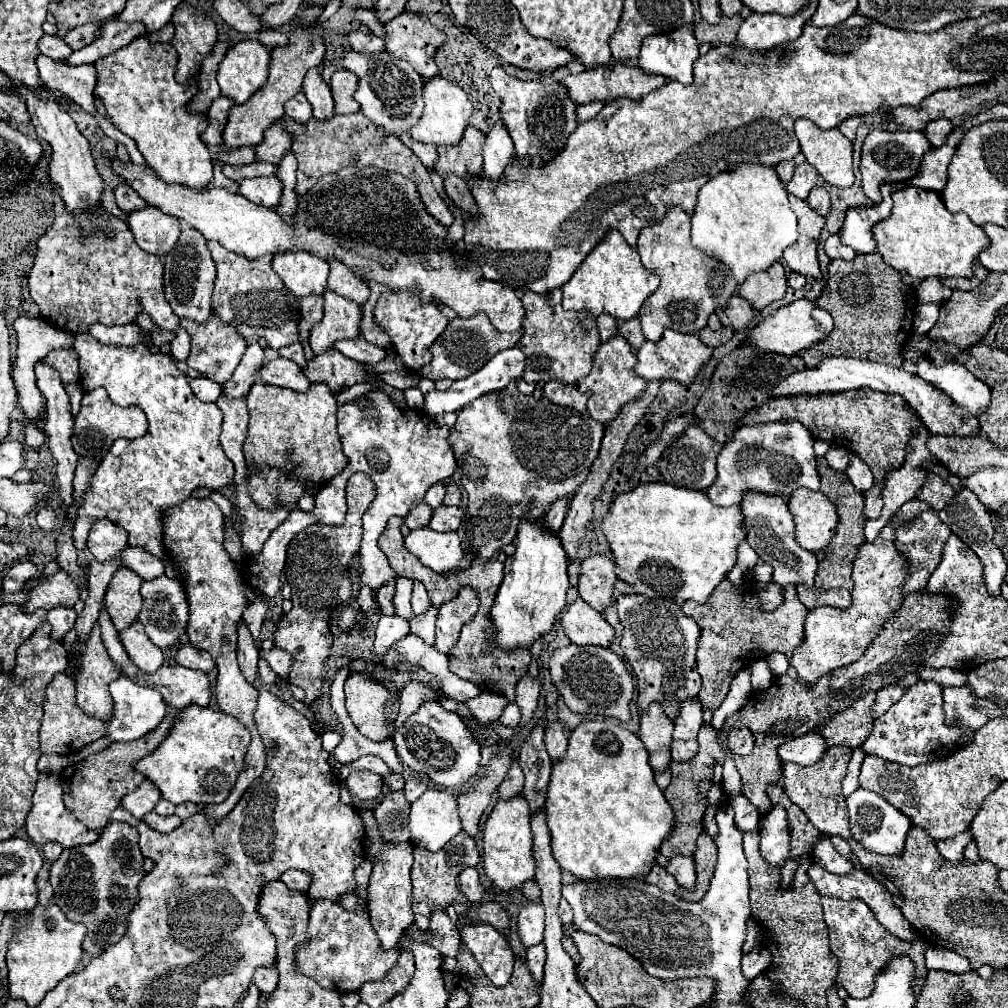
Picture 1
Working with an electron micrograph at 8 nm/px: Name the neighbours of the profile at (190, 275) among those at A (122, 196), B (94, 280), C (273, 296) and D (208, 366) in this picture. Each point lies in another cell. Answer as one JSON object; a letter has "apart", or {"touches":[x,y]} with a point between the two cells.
{"A":"apart","B":{"touches":[164,294]},"C":{"touches":[215,277]},"D":{"touches":[197,321]}}

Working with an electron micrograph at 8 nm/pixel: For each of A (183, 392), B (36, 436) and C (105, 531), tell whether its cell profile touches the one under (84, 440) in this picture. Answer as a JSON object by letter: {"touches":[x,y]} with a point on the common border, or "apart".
{"A":{"touches":[123,406]},"B":"apart","C":"apart"}

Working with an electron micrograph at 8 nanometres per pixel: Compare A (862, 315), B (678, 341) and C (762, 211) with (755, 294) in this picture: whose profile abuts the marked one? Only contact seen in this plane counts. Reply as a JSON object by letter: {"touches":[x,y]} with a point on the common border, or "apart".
{"A":"apart","B":"apart","C":{"touches":[759,271]}}

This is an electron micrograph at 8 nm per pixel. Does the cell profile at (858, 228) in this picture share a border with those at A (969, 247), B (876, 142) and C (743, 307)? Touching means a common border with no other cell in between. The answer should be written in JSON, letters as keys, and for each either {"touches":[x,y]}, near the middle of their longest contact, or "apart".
{"A":{"touches":[887,217]},"B":{"touches":[880,191]},"C":"apart"}

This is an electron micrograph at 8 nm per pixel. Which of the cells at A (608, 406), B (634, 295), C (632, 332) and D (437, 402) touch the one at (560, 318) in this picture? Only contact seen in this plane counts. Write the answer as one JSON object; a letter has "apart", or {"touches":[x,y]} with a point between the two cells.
{"A":{"touches":[591,363]},"B":{"touches":[577,311]},"C":"apart","D":{"touches":[524,360]}}

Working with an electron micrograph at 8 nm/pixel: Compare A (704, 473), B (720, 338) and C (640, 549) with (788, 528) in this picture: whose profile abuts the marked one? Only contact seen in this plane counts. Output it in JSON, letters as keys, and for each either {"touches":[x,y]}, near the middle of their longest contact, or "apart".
{"A":"apart","B":"apart","C":{"touches":[743,521]}}

